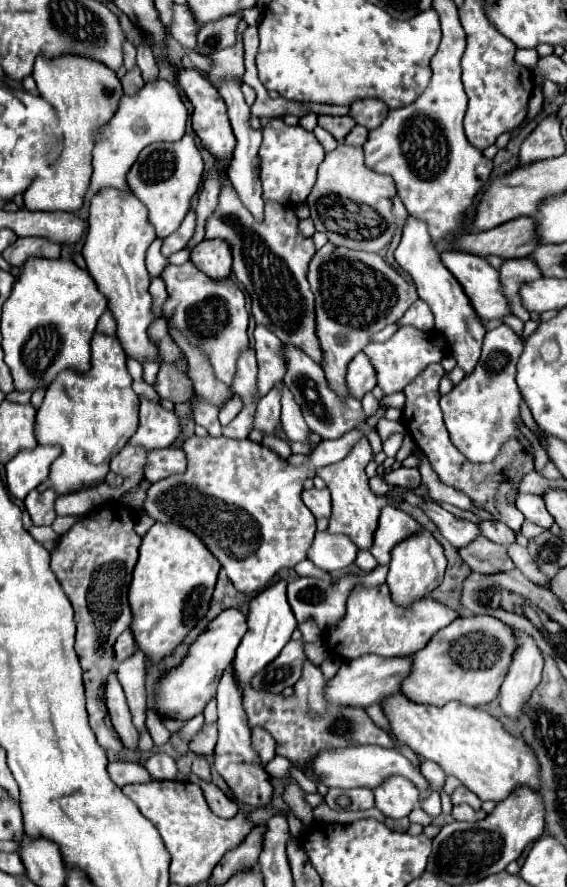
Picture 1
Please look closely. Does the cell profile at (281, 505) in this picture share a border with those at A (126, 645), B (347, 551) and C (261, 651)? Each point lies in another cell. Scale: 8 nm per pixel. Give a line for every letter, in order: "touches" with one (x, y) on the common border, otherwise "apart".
A: apart
B: touches (310, 545)
C: touches (262, 589)

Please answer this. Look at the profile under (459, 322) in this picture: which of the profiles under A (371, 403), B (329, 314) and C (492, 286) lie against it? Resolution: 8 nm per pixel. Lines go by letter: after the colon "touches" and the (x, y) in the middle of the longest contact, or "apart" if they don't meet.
A: apart
B: touches (415, 287)
C: touches (461, 287)

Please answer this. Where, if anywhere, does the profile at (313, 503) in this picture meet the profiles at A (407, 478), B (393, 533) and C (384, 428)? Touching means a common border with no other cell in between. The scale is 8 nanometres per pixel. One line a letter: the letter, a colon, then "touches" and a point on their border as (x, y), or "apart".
A: apart
B: apart
C: apart

